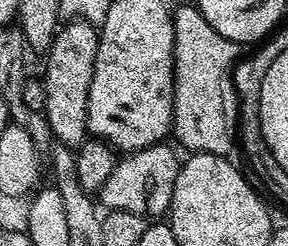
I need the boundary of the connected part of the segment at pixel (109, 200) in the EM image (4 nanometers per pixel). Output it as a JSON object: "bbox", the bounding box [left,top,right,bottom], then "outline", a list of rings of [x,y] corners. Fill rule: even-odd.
{"bbox":[99,143,181,219],"outline":[[[158,143],[146,149],[135,149],[126,153],[114,164],[107,183],[103,183],[99,201],[106,210],[131,211],[149,219],[168,214],[171,195],[175,191],[175,179],[181,170],[178,150],[169,143]],[[177,152],[177,153],[176,153]],[[122,160],[122,161],[121,161]]]}

